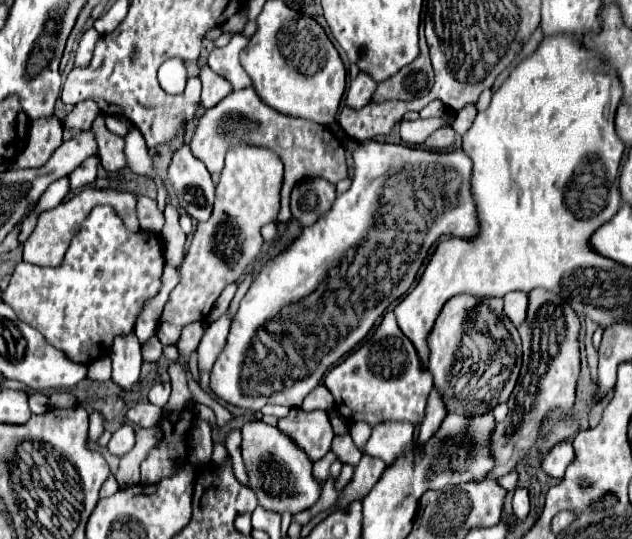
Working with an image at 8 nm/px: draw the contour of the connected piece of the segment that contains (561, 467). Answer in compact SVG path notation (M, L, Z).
M559 442L559 444L555 444L543 460L543 472L545 472L547 476L551 476L551 478L561 480L563 474L565 474L565 468L567 468L567 464L573 460L573 456L575 456L575 454L573 454L573 446L571 446L569 442Z

